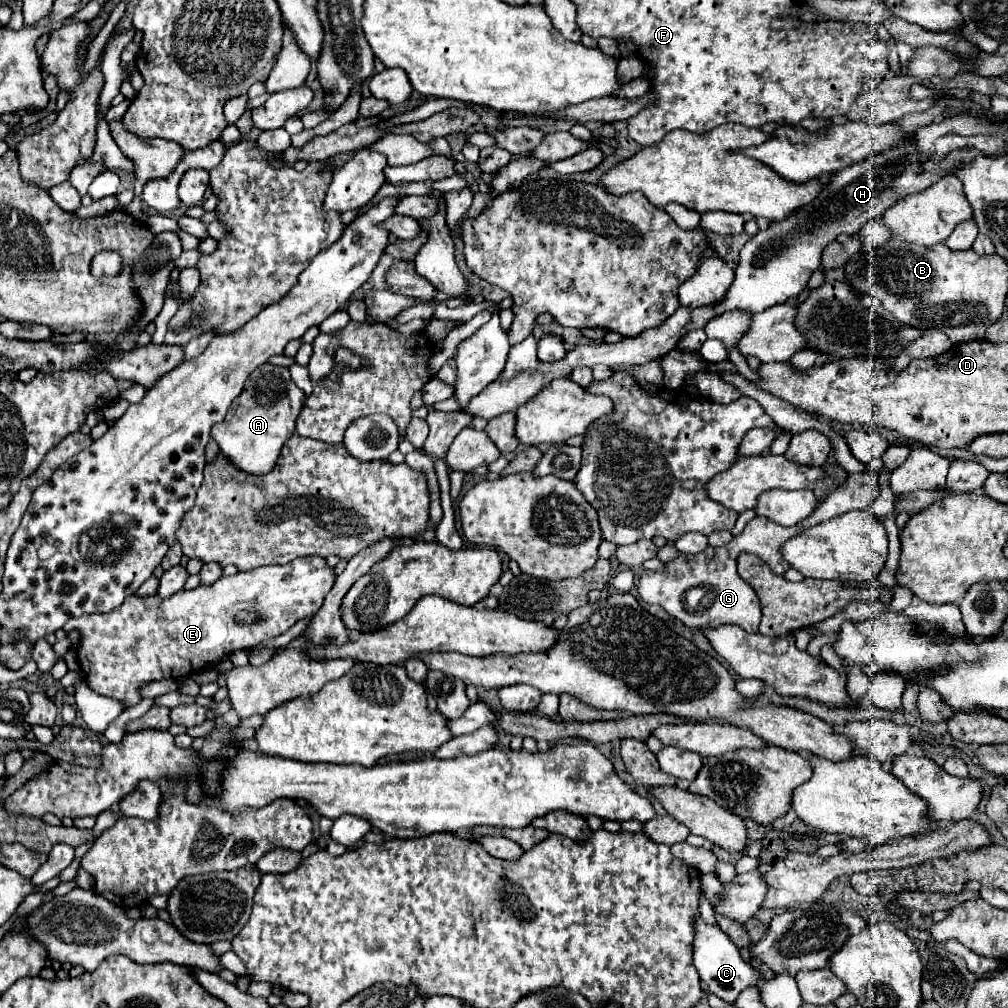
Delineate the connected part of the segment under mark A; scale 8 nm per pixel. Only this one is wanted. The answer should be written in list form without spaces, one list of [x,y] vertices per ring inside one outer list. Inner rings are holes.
[[[277,366],[277,386],[279,386],[277,392],[243,392],[231,404],[225,420],[221,424],[217,424],[217,426],[211,428],[211,438],[219,444],[219,450],[239,470],[243,470],[247,474],[257,474],[257,476],[259,474],[269,474],[275,468],[275,464],[277,464],[277,460],[281,456],[281,448],[293,436],[295,422],[297,422],[297,418],[299,418],[299,414],[301,414],[301,410],[305,406],[307,396],[305,396],[303,390],[299,390],[295,386],[295,382],[291,380],[287,368],[279,368]]]

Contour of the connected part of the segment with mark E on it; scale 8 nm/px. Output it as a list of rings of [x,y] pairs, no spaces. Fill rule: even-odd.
[[[303,556],[285,566],[221,576],[209,586],[179,590],[169,598],[131,594],[113,612],[85,614],[77,622],[67,622],[63,630],[77,630],[81,634],[77,658],[89,686],[97,694],[123,700],[125,706],[135,706],[141,700],[139,686],[143,682],[197,672],[211,662],[229,658],[235,650],[255,648],[287,632],[297,620],[313,616],[333,588],[333,582],[333,568],[323,558]],[[239,612],[253,612],[255,622],[241,626],[237,620]]]

